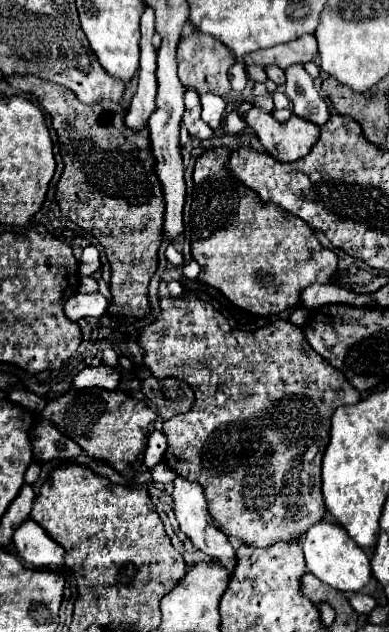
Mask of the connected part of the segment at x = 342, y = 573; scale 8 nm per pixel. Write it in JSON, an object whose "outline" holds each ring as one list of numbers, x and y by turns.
{"outline":[[319,521,317,525,309,527,303,535,303,553,307,561,309,573,313,573,317,579,327,583,333,589,355,593,361,587,365,587,371,579,371,565,365,551,349,537,349,533,335,523]]}

